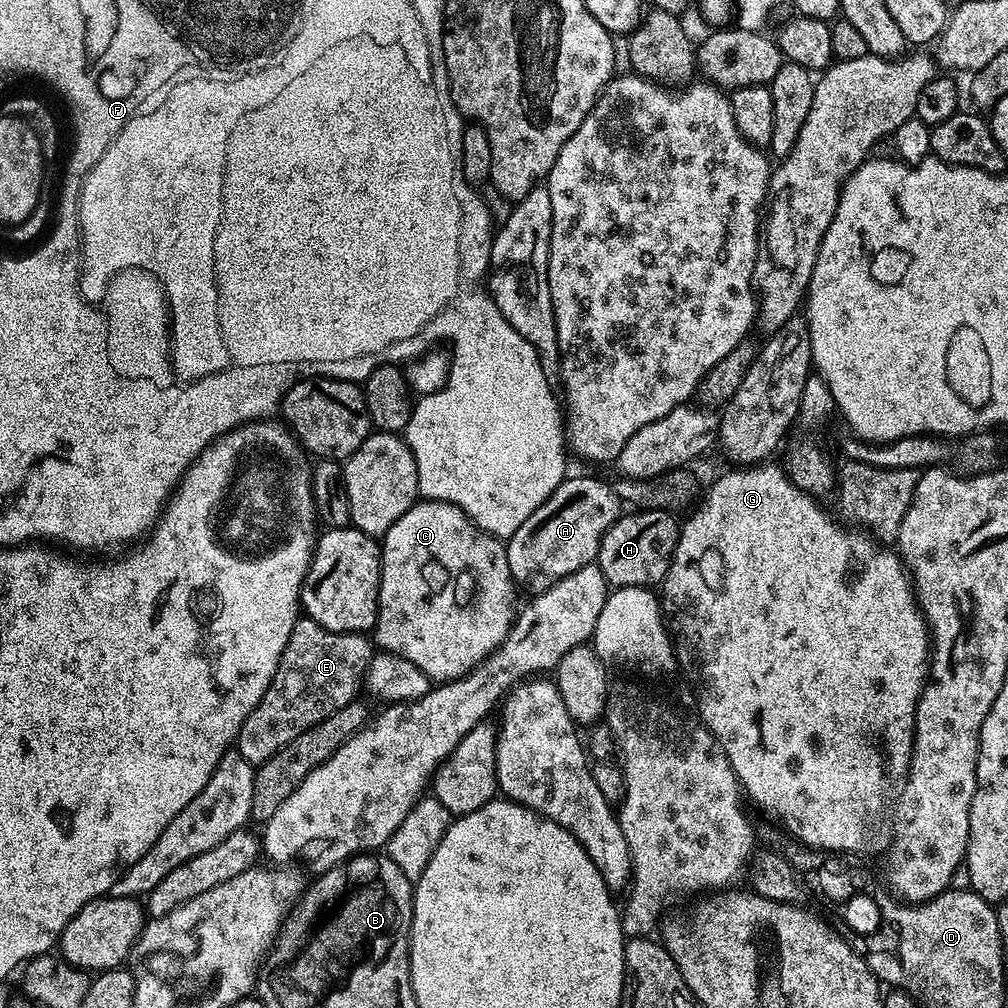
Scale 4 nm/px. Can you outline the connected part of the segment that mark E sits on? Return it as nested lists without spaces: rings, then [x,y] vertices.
[[[297,619],[290,634],[290,642],[286,642],[278,670],[272,676],[266,694],[262,694],[262,702],[258,702],[258,706],[254,706],[254,710],[250,710],[250,714],[242,722],[242,730],[236,736],[235,751],[240,752],[242,758],[246,758],[246,762],[254,766],[265,764],[278,749],[286,746],[286,742],[298,738],[302,730],[314,726],[322,718],[334,714],[334,710],[357,699],[358,677],[367,669],[368,661],[374,655],[373,645],[370,640],[368,645],[368,640],[367,635],[359,632],[331,632],[314,620]]]

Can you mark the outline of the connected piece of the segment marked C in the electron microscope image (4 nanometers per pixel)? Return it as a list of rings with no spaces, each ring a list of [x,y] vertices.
[[[421,499],[413,504],[390,530],[382,537],[382,547],[380,549],[380,609],[376,612],[376,626],[374,629],[375,643],[380,646],[390,646],[391,651],[398,652],[405,656],[418,670],[422,670],[432,682],[447,682],[449,680],[459,680],[461,676],[472,671],[479,666],[489,654],[500,646],[506,638],[506,634],[512,629],[514,619],[514,608],[512,603],[516,600],[517,585],[514,583],[508,565],[508,550],[505,541],[498,536],[492,536],[489,532],[473,524],[472,519],[463,512],[461,508],[454,504],[448,504],[445,500]]]

